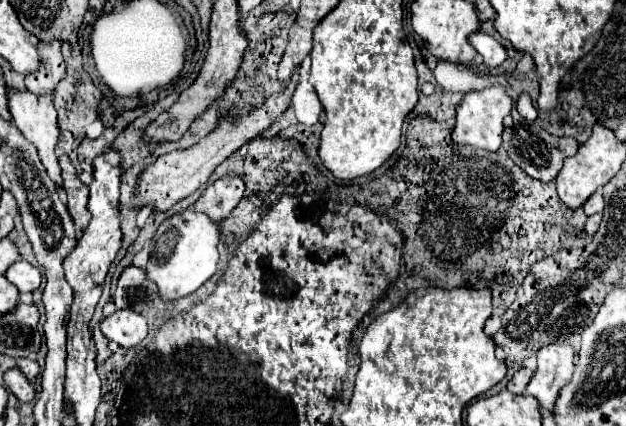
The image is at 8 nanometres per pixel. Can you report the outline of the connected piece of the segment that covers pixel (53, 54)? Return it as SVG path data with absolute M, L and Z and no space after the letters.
M50 41L50 43L38 43L38 55L40 55L40 67L36 73L26 75L24 83L26 89L32 91L34 95L46 95L52 93L56 83L62 79L66 73L66 63L60 51L60 41Z

